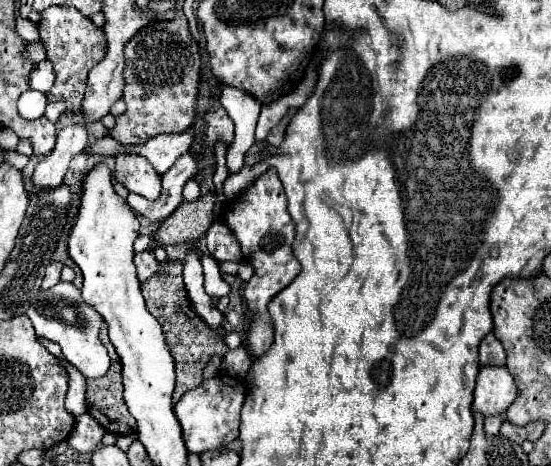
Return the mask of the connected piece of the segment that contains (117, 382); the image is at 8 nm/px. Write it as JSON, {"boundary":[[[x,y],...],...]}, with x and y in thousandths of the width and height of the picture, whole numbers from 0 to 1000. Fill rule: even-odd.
{"boundary":[[[194,695],[183,700],[180,725],[201,764],[201,790],[183,811],[158,811],[158,884],[194,927],[227,936],[249,927],[249,914],[220,854],[220,777],[201,730],[194,725]]]}

